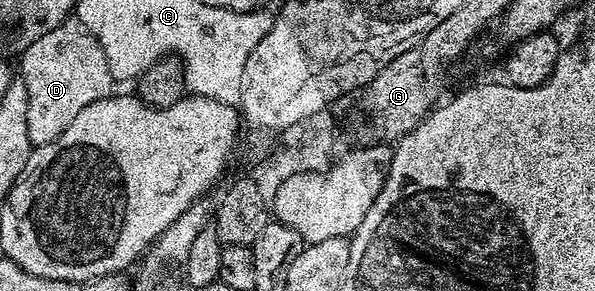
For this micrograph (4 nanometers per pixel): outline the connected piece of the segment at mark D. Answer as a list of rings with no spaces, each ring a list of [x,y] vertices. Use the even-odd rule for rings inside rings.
[[[75,17],[63,19],[54,29],[42,33],[34,42],[23,48],[24,56],[20,59],[19,78],[26,85],[26,97],[30,97],[30,105],[26,105],[26,129],[30,132],[30,141],[33,145],[53,143],[61,133],[86,109],[86,105],[94,105],[94,101],[105,99],[113,94],[114,80],[110,73],[110,65],[106,61],[106,53],[102,53],[102,45]]]

